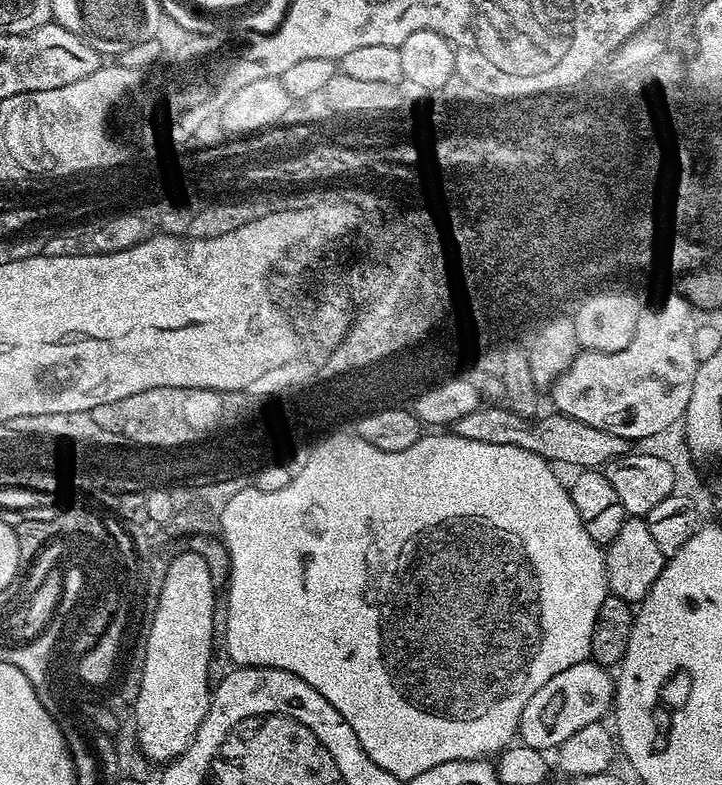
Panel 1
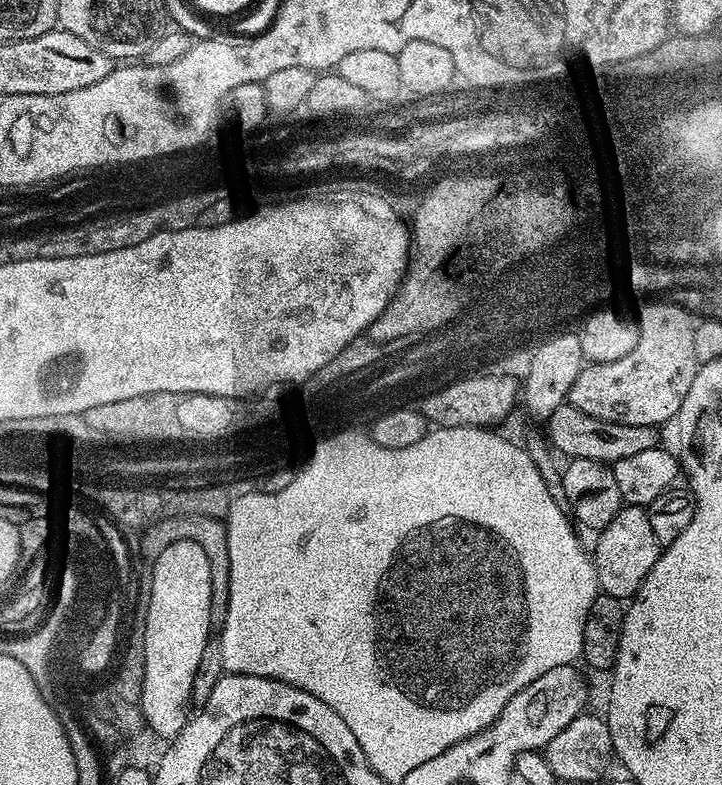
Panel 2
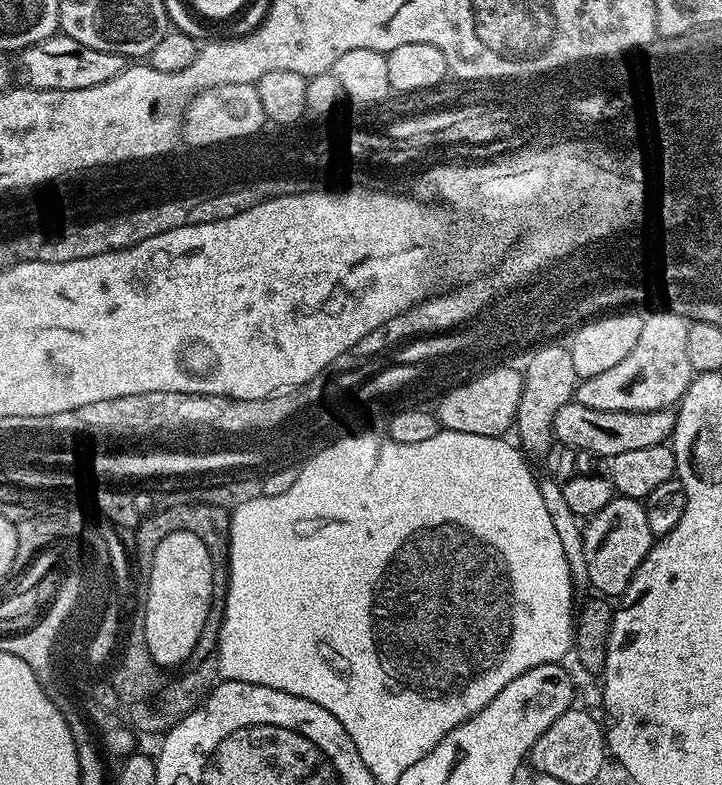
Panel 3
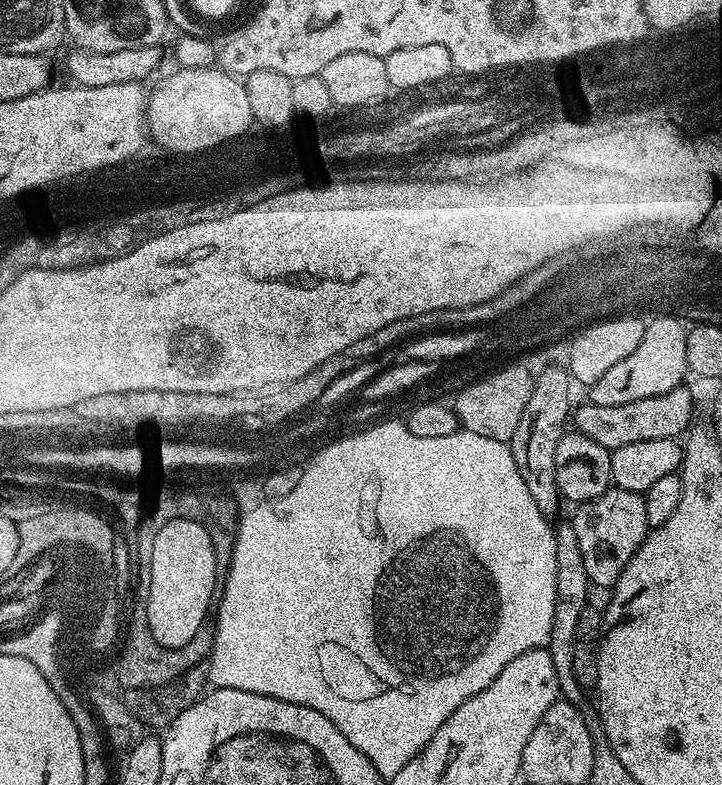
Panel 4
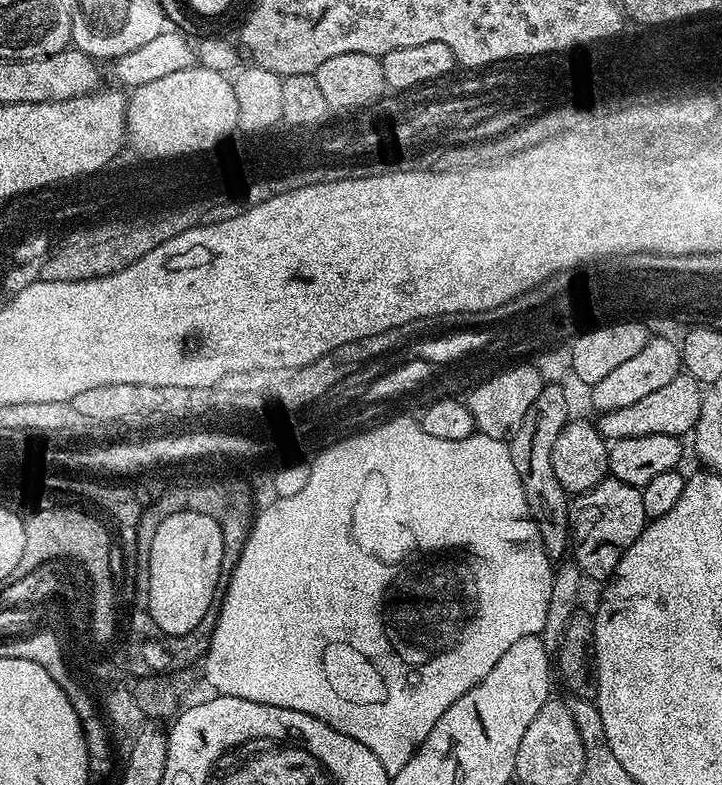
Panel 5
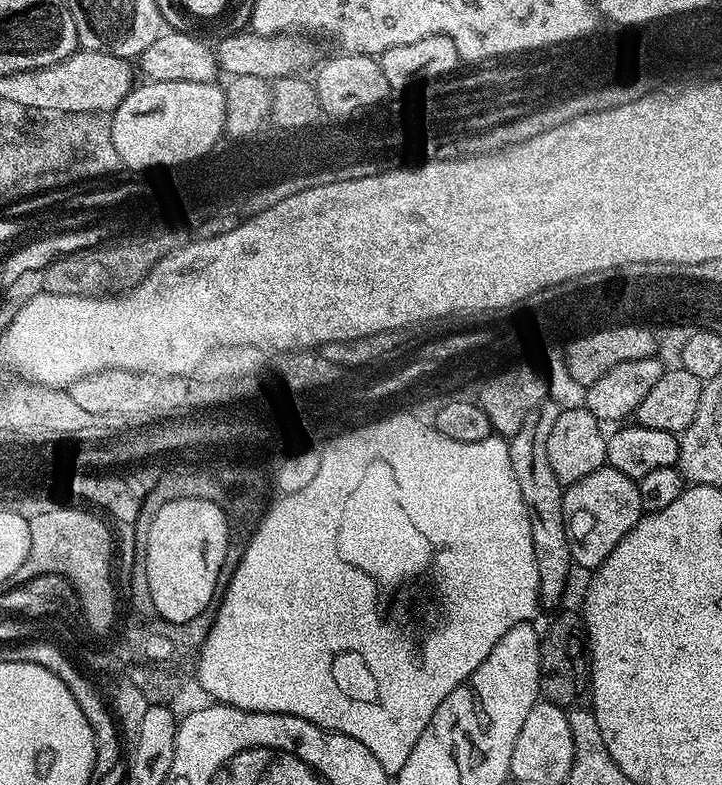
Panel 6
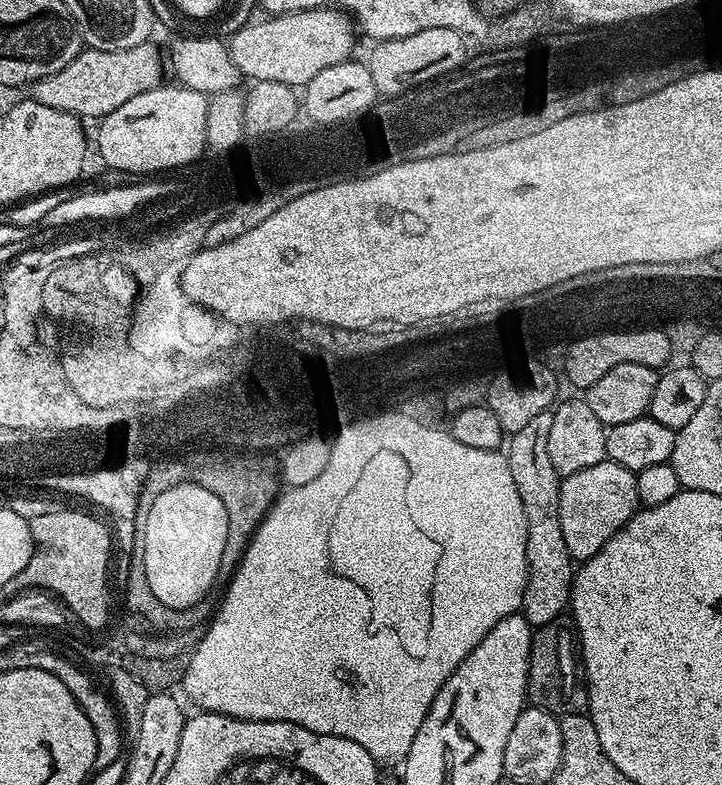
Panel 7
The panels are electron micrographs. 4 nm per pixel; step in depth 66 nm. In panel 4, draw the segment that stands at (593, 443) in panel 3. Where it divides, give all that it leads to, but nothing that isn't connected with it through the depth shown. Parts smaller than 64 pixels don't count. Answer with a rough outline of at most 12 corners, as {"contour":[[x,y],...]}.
{"contour":[[688,386],[626,406],[591,402],[575,431],[614,449],[689,431]]}

